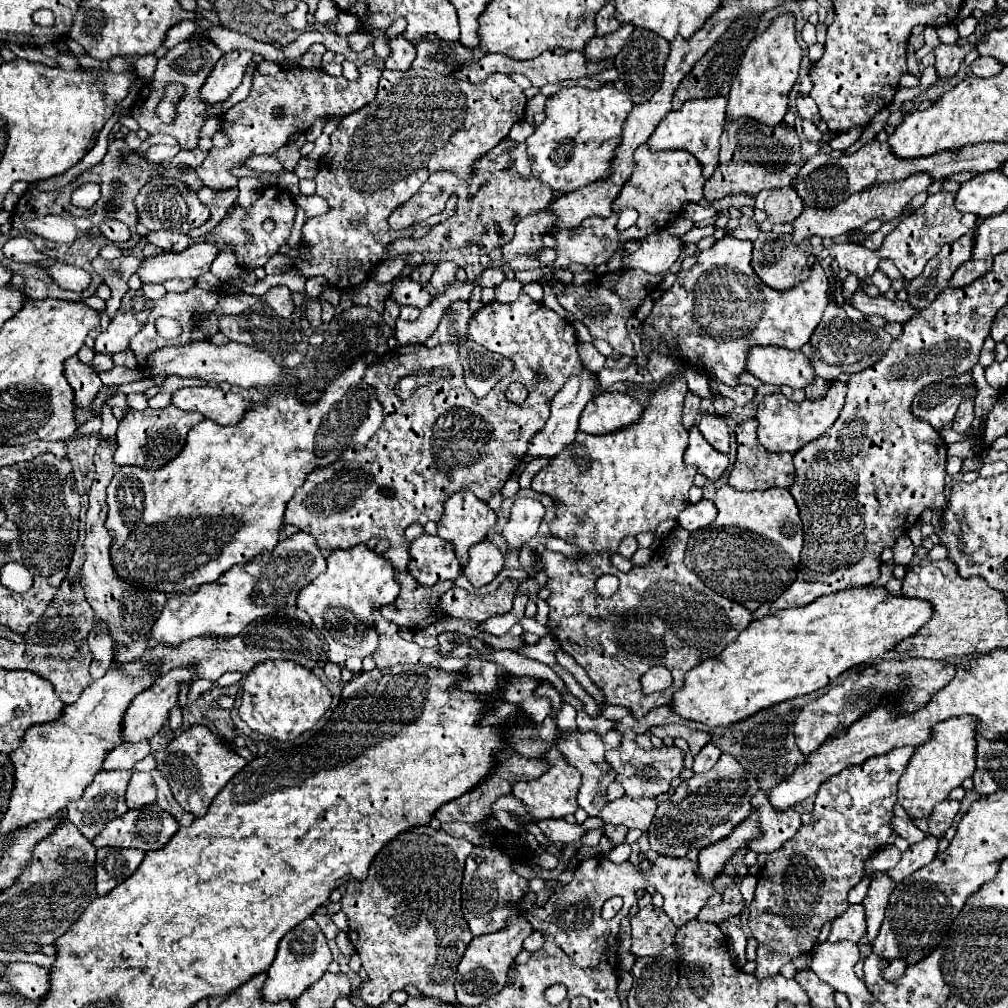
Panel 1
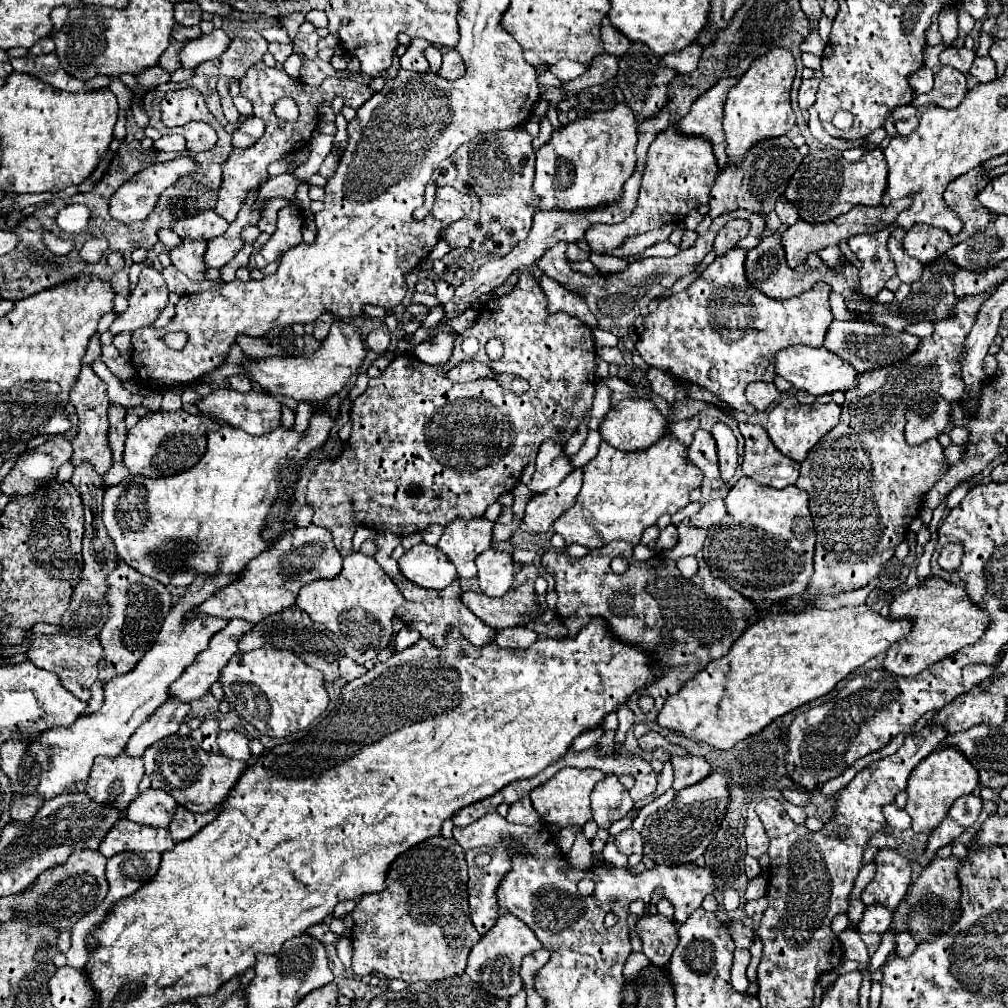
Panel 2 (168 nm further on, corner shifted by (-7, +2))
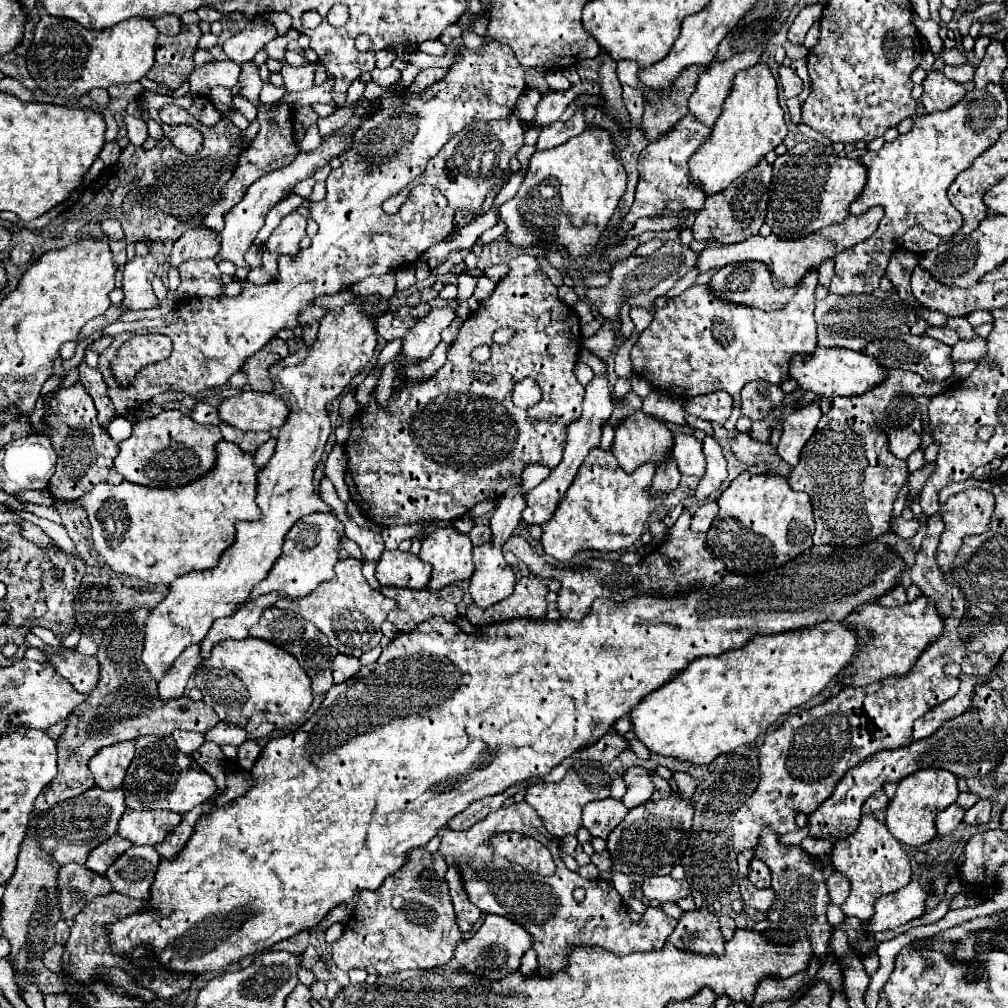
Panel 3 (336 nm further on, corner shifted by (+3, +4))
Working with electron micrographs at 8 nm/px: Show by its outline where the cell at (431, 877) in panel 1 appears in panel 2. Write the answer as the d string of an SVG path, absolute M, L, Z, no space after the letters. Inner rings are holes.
M439 835L399 855L381 893L361 895L353 911L351 969L357 975L379 971L385 977L395 977L387 979L387 986L402 991L407 983L419 979L441 981L463 975L471 945L479 939L481 935L469 919L465 853L455 839Z

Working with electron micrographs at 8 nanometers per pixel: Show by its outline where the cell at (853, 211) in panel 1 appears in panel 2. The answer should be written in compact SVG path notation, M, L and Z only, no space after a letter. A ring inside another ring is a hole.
M903 197L903 199L897 199L895 203L891 203L889 207L855 207L851 209L847 215L835 219L835 221L829 221L829 223L805 223L805 221L797 221L795 225L791 225L787 231L781 233L781 243L783 243L783 251L785 251L785 259L787 263L805 263L807 255L809 253L819 253L821 249L825 249L827 245L839 245L841 241L847 241L849 237L853 235L861 235L861 233L875 233L875 231L881 231L885 227L889 227L895 217L907 209L911 205L911 199L909 197Z

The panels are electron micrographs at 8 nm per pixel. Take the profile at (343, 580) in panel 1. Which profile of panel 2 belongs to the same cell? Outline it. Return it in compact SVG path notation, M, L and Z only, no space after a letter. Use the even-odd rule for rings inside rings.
M363 553L345 557L343 571L335 579L319 579L309 583L303 591L299 591L299 599L295 601L295 605L313 621L323 623L329 631L333 631L343 641L347 657L361 665L375 659L377 653L389 645L389 637L393 633L391 619L403 603L405 599L389 575L385 575L373 557Z

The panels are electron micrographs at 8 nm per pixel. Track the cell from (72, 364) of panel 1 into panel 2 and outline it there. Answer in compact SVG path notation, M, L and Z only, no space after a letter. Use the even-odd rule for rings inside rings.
M83 365L81 367L81 375L75 383L75 389L71 391L69 403L75 407L75 413L79 417L79 429L77 429L77 437L71 441L73 443L73 457L71 463L73 467L79 467L83 463L89 463L99 475L105 475L111 469L113 463L113 455L111 455L111 447L109 447L109 419L107 419L107 407L109 407L109 397L107 397L107 385L105 381L101 381L91 367Z

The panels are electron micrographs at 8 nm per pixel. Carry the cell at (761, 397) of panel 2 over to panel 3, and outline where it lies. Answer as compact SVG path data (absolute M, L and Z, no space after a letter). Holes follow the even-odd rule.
M751 381L741 389L741 411L751 421L765 419L771 409L783 403L783 391L779 385L769 385L767 381Z

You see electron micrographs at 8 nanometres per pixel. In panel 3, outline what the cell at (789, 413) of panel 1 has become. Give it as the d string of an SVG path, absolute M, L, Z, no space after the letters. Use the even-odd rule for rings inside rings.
M809 403L795 411L793 415L787 415L781 423L781 439L777 445L777 453L791 465L795 467L799 463L799 453L807 439L813 435L819 419L821 419L821 407L819 403Z

